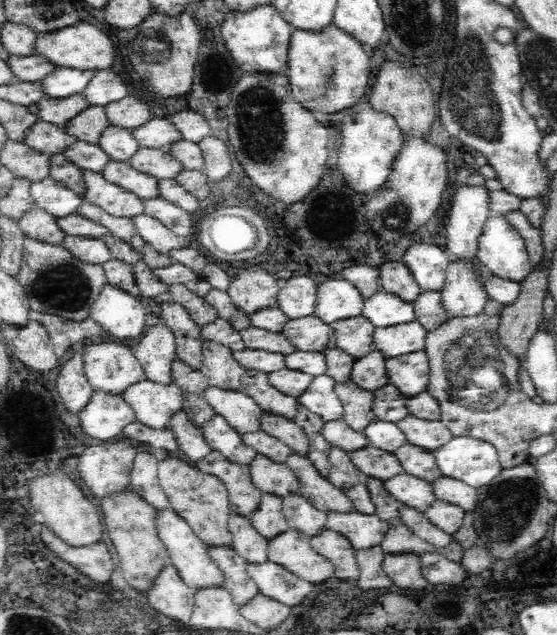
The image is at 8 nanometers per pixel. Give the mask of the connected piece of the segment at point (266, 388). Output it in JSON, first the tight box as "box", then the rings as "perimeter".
{"box":[240,369,297,421],"perimeter":[[[246,369],[240,390],[256,401],[263,411],[278,413],[295,421],[297,398],[280,392],[259,369]]]}

